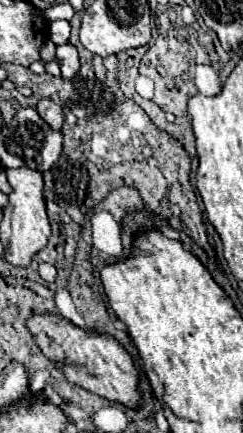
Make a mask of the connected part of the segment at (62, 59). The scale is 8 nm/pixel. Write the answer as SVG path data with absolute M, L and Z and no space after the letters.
M71 42L57 46L55 56L57 56L57 62L61 66L61 76L73 78L79 72L79 54Z

